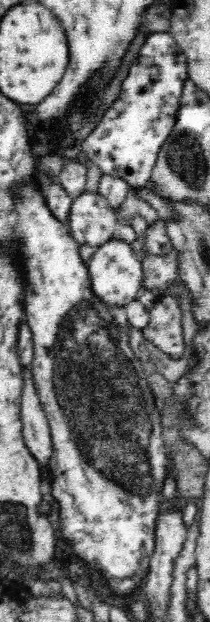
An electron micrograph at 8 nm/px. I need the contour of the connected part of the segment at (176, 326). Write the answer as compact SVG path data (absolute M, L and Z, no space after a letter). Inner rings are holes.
M161 295L150 311L148 325L142 329L144 337L154 343L169 359L182 359L186 341L182 336L182 309L176 297Z

